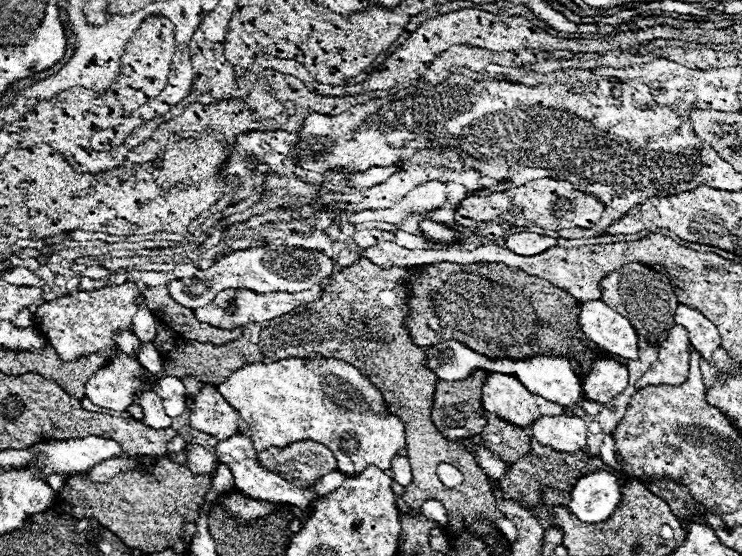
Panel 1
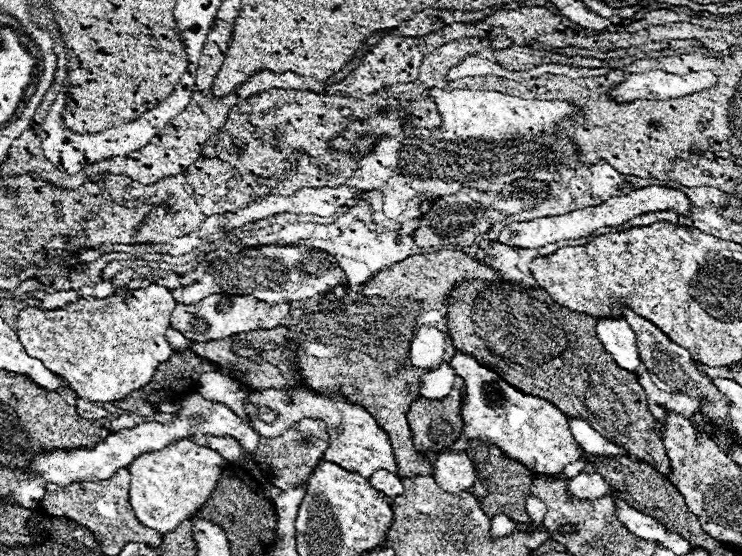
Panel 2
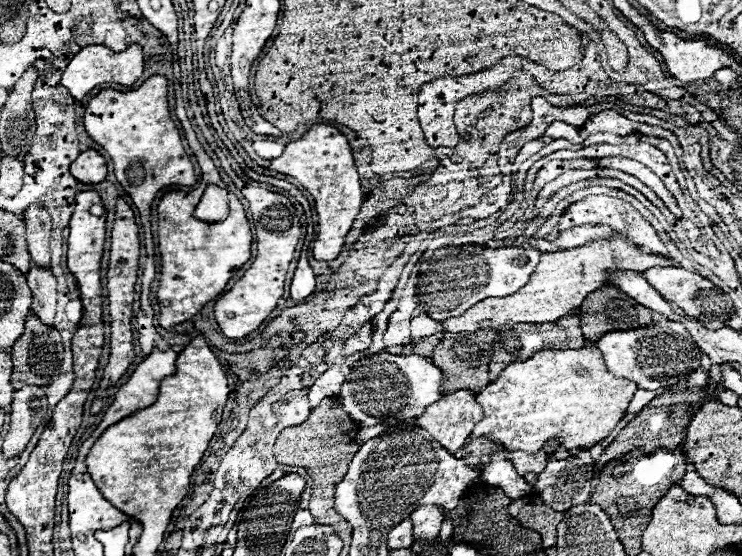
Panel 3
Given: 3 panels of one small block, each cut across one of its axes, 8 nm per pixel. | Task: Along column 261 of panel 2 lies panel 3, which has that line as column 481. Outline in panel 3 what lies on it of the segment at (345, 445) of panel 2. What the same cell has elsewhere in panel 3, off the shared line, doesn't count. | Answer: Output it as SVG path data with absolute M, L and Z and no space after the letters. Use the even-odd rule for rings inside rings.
M584 346L580 350L542 350L526 362L512 362L510 366L506 366L496 382L490 382L484 390L476 394L476 400L484 408L484 418L474 428L472 438L488 436L502 442L510 450L522 452L538 452L548 440L558 440L566 450L590 448L610 436L610 432L622 420L634 392L634 382L626 378L616 378L606 370L598 348Z

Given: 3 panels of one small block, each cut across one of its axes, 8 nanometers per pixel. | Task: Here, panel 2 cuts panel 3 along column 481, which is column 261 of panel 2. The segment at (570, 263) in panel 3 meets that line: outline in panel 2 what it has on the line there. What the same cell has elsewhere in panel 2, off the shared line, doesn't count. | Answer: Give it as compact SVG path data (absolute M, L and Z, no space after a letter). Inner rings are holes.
M212 294L192 306L176 304L170 324L190 342L210 342L210 340L224 340L224 338L228 338L232 334L240 334L240 332L276 328L282 322L282 318L288 316L288 310L290 310L290 304L286 304L286 302L264 304L262 300L256 300L254 296Z

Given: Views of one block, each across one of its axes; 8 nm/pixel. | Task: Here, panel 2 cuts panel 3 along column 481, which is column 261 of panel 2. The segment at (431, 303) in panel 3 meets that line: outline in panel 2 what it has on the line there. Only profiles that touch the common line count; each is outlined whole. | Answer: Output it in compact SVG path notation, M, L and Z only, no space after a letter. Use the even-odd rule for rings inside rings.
M258 246L244 248L236 254L224 254L212 260L208 272L198 282L172 290L176 302L194 304L200 302L208 294L238 294L238 296L254 296L266 304L278 302L298 302L314 296L326 296L336 286L346 286L346 274L334 260L334 256L324 254L316 248L306 246Z

